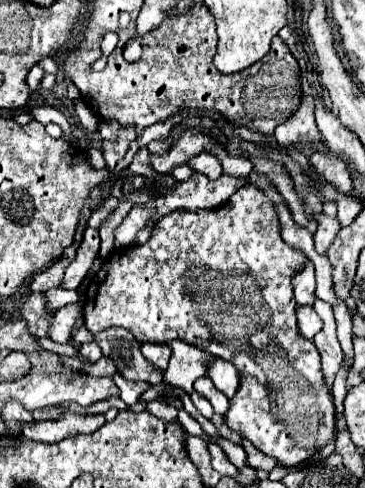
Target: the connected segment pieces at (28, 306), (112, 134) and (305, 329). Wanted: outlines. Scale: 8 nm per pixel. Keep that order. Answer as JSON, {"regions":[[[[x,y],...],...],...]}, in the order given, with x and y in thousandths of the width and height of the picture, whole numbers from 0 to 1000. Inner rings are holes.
{"regions":[[[[88,600],[60,625],[60,645],[77,658],[82,682],[99,691],[132,691],[137,686],[148,641],[153,637],[137,637],[126,629],[121,600]]],[[[274,244],[268,268],[274,268],[274,277],[279,277],[285,289],[318,289],[323,268],[329,268],[329,256],[323,256],[323,252],[290,252],[290,248]]],[[[811,625],[811,645],[816,645],[816,674],[838,695],[855,695],[882,674],[882,658],[849,625]]]]}

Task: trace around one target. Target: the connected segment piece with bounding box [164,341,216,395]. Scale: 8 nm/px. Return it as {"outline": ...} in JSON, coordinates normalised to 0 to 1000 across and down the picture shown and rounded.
{"outline":[[[477,699],[460,707],[471,711],[471,732],[449,764],[449,781],[523,809],[532,801],[529,785],[570,764],[570,752],[592,732],[504,699]]]}

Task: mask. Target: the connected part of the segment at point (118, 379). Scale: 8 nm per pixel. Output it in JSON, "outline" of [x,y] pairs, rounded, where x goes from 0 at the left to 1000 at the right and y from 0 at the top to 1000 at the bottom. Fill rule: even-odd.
{"outline":[[[312,768],[307,777],[312,777],[318,793],[329,797],[329,818],[334,818],[345,830],[367,830],[367,826],[384,818],[384,809],[411,793],[411,785],[356,781],[356,777],[334,773],[334,768]]]}

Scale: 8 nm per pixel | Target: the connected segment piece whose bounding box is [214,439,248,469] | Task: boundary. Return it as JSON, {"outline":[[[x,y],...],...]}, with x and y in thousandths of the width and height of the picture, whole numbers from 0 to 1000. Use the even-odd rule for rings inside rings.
{"outline":[[[586,900],[608,920],[614,928],[625,932],[625,941],[652,957],[652,961],[668,961],[679,953],[674,945],[674,928],[668,928],[668,916],[663,912],[641,912],[636,904],[619,904],[619,900]]]}

